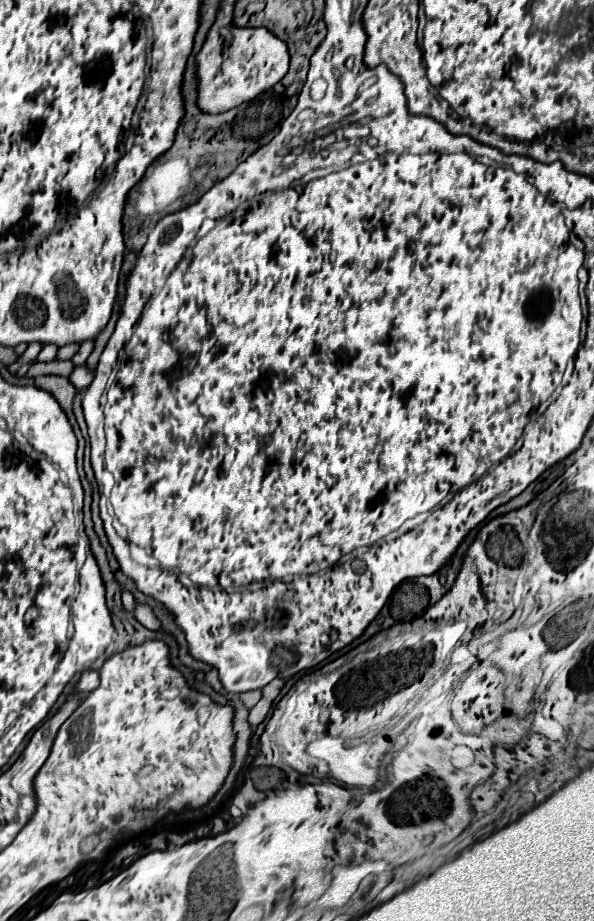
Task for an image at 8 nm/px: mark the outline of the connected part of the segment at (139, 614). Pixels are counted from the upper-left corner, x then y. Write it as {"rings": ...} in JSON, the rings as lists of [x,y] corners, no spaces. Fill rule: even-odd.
{"rings":[[[138,604],[134,616],[136,616],[136,620],[140,620],[140,622],[142,622],[146,628],[150,628],[150,630],[158,630],[158,628],[160,628],[160,622],[158,622],[158,618],[156,618],[152,606]]]}

